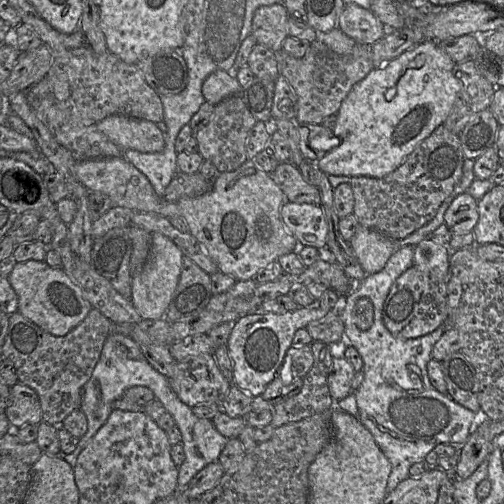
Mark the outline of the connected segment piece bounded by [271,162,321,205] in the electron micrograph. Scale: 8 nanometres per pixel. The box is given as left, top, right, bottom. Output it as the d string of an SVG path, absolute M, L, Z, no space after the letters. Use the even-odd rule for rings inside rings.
M291 162L279 163L271 173L274 182L286 196L288 202L320 205L320 191L307 183Z

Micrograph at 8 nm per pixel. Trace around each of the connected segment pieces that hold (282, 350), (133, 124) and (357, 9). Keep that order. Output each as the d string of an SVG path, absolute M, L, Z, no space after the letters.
M317 304L299 307L295 311L284 314L262 312L247 314L238 319L227 341L230 358L232 359L233 382L249 395L261 396L266 386L277 376L278 369L284 361L288 349L293 344L297 330L306 328L312 321L322 319L327 315Z
M111 115L98 122L97 128L123 151L132 149L143 153L161 152L165 134L157 124L124 115Z
M356 3L345 5L338 18L338 28L356 43L366 45L372 45L388 31L370 9L365 9Z

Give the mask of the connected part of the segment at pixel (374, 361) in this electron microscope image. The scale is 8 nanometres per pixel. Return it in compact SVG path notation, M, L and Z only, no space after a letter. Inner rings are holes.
M465 158L461 180L429 223L403 240L393 240L398 250L381 271L367 275L361 282L351 281L351 291L346 295L345 307L341 313L345 327L345 340L362 357L364 380L356 391L336 401L335 406L359 418L390 461L392 469L387 482L387 494L393 491L401 481L410 477L410 467L425 459L438 444L464 444L476 424L474 412L456 403L447 394L437 391L428 377L427 364L432 359L434 345L445 332L445 326L440 326L422 337L404 339L394 337L383 323L383 305L391 286L399 276L414 266L415 246L430 238L439 226L445 224L444 215L452 201L458 195L468 191L475 180L474 162L475 160ZM363 297L369 298L374 306L373 325L367 331L360 330L353 321L355 304Z

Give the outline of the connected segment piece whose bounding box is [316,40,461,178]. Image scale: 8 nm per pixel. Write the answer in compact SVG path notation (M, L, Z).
M425 40L399 55L397 58L384 64L381 67L374 67L367 76L356 83L348 95L343 100L337 113L336 125L333 129L333 135L338 138L339 145L328 151L320 160L317 168L326 175L358 177L366 176L372 178L383 178L397 170L415 150L417 145L432 134L439 126L443 125L449 116L453 104L461 90L461 81L456 78L453 69L456 63L439 47L438 42L434 40Z

